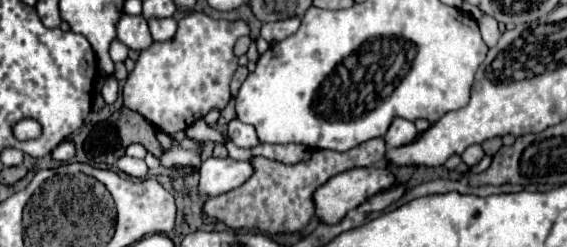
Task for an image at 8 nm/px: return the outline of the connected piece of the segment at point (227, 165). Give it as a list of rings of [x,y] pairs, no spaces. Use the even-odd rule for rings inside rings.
[[[209,157],[207,161],[201,163],[199,173],[201,173],[199,193],[203,197],[217,197],[243,185],[255,173],[255,169],[251,161],[237,161],[231,157],[225,159]]]

